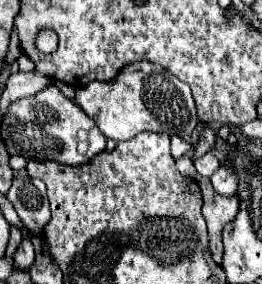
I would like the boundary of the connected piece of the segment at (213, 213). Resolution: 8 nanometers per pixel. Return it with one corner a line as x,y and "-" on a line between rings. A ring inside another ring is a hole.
199,173
195,176
195,181
201,187
203,193
203,217
207,221
207,229
209,229
209,237
211,237
211,251
215,261
221,261
223,255
223,241
221,241
221,231
223,227
235,219
237,211
239,211
239,197
231,195
231,197
223,197
219,193
215,193
213,185
209,178
201,176

